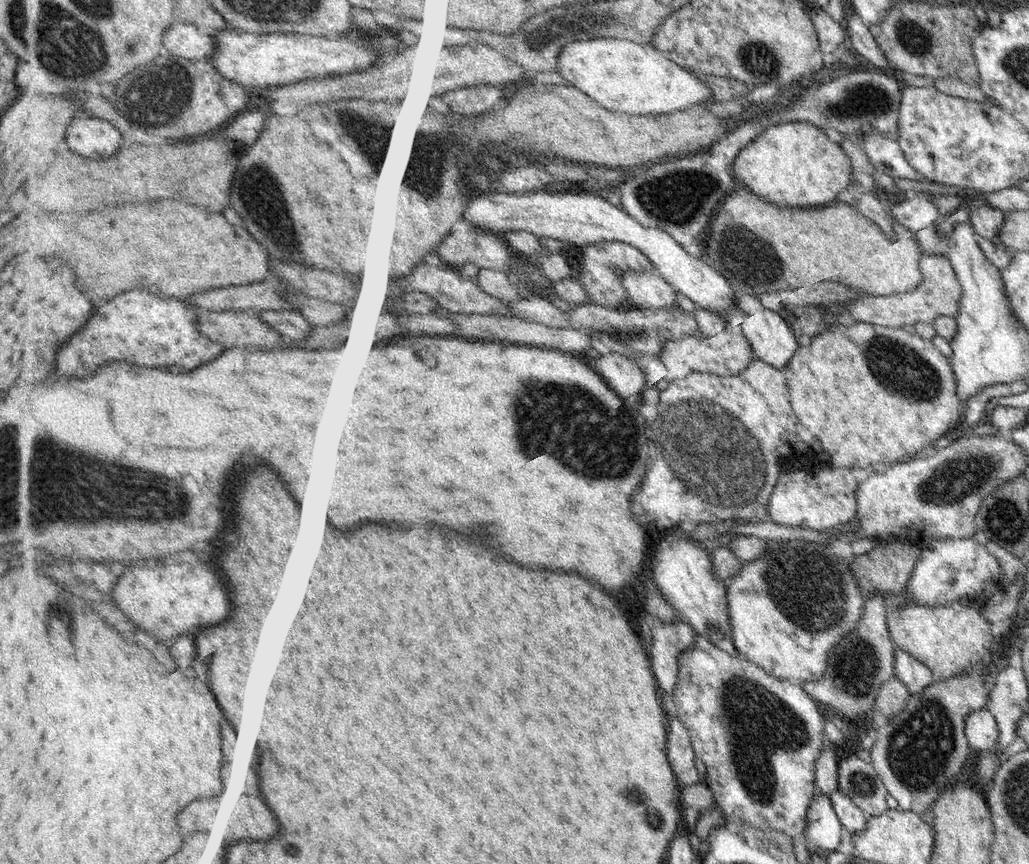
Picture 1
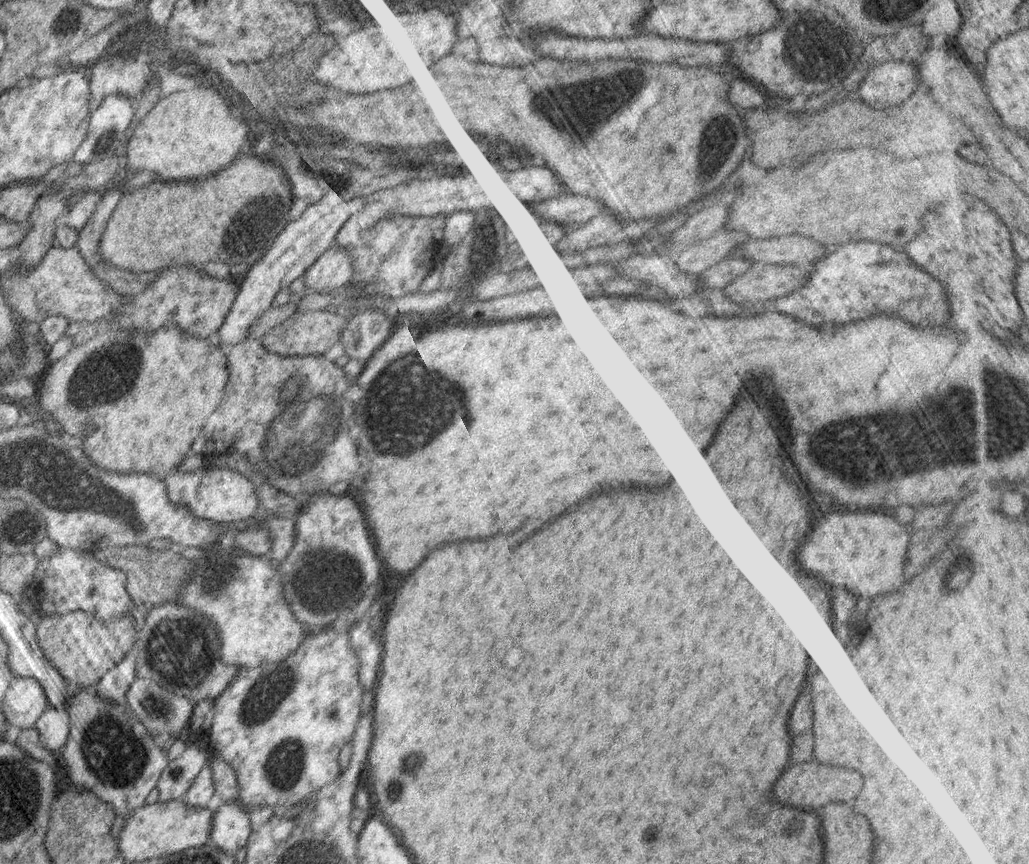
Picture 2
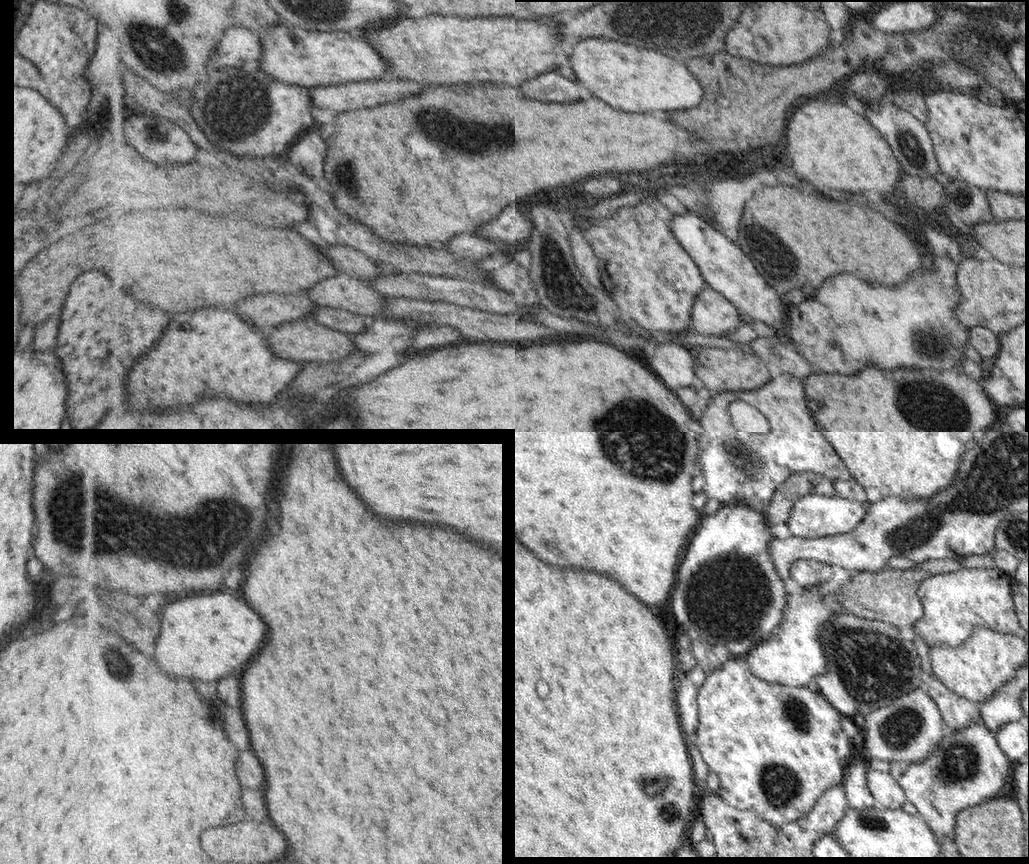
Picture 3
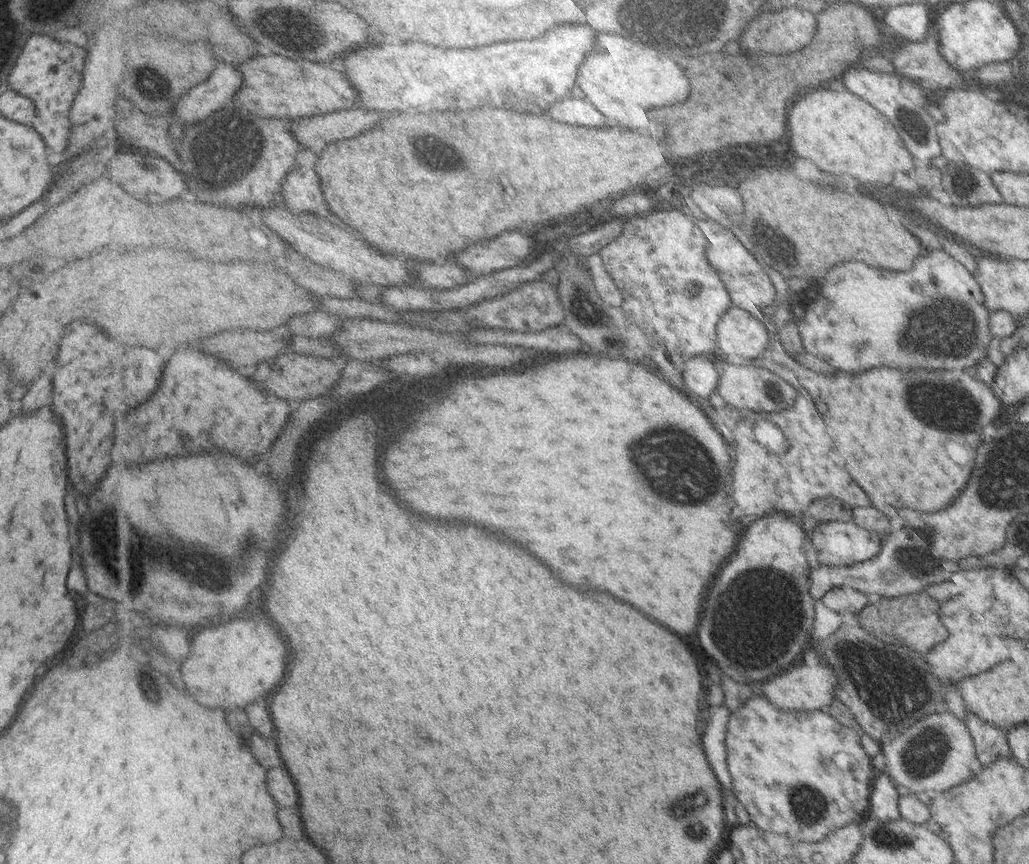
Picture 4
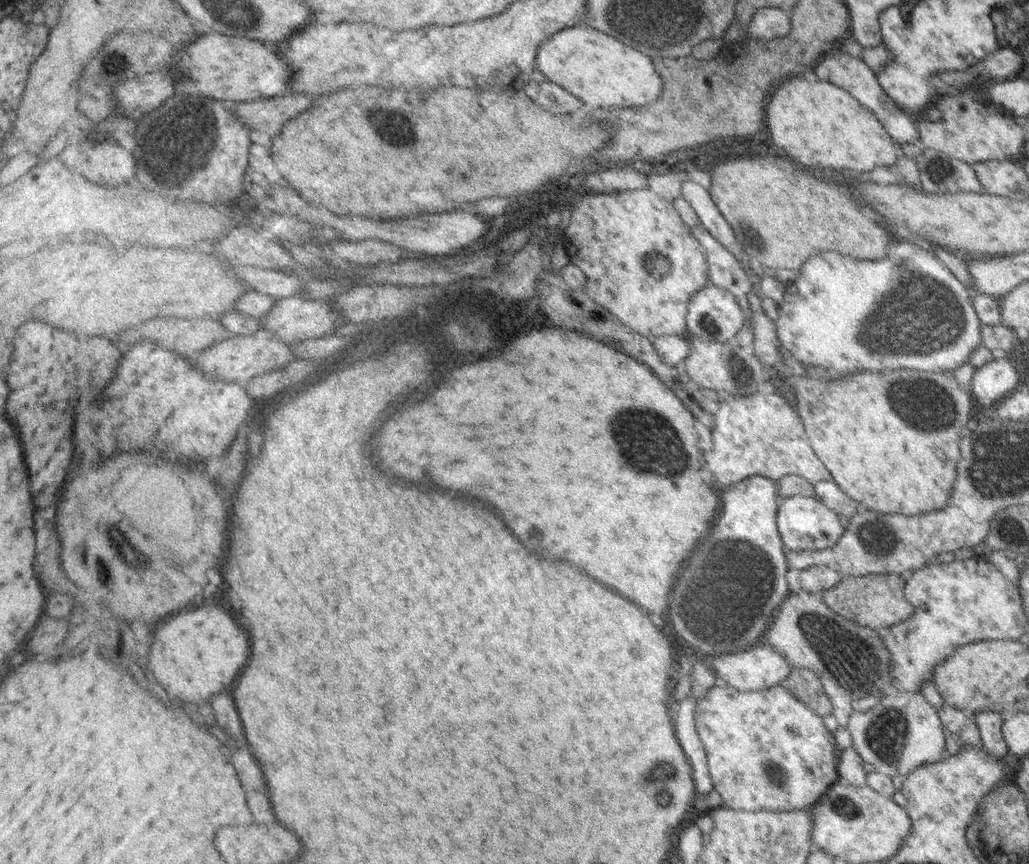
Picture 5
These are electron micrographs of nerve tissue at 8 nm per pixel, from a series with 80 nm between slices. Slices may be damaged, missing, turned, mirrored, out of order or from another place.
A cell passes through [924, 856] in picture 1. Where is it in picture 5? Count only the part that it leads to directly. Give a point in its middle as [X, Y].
[851, 823]

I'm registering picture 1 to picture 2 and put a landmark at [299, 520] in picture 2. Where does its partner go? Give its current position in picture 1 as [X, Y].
[727, 540]

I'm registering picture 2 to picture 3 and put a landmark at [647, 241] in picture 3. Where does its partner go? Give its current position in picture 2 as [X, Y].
[387, 224]

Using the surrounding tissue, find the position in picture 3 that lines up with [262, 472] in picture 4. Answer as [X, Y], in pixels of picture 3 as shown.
[230, 457]

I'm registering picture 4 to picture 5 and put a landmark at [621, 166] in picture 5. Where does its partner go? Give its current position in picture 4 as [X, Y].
[659, 190]

